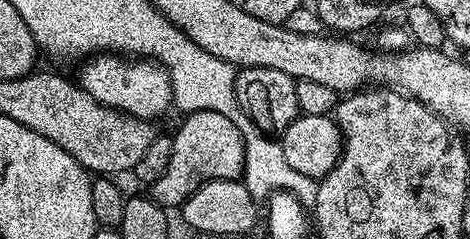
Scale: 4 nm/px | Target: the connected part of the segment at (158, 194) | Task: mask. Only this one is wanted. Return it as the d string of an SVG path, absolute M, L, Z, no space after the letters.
M195 109L187 112L186 117L172 133L172 159L168 162L168 171L160 175L153 185L149 186L149 196L157 205L167 211L177 210L206 181L237 181L244 171L248 146L247 138L228 119L216 111Z

